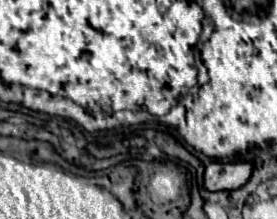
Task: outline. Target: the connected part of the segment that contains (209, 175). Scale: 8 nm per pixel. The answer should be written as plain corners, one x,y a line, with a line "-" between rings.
210,162
204,172
204,188
210,192
236,190
248,182
252,164
248,162

